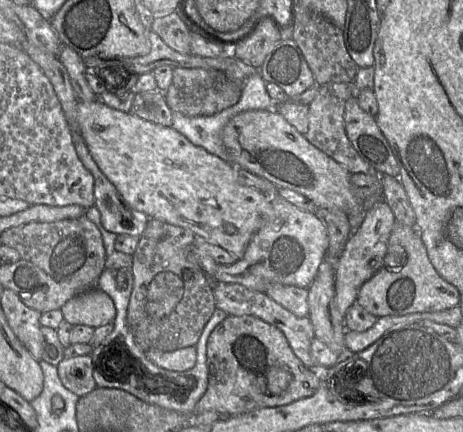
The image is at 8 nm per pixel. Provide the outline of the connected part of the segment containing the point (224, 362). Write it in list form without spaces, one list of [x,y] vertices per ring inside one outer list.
[[[229,316],[211,332],[207,341],[208,384],[191,415],[215,411],[235,416],[261,408],[291,404],[314,395],[321,384],[321,370],[306,367],[294,354],[287,338],[277,327],[254,316]]]

